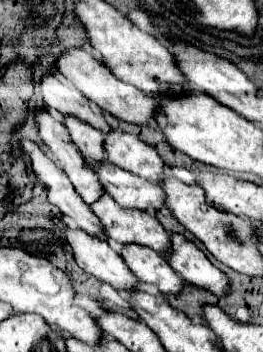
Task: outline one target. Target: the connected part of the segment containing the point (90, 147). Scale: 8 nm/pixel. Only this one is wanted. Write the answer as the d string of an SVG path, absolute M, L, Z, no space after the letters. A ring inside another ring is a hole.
M65 117L65 125L71 133L73 143L79 147L79 151L87 161L97 161L97 163L107 161L107 153L103 147L105 137L99 135L99 131L95 131L93 127L87 127L87 123L79 123L79 119L75 117Z

